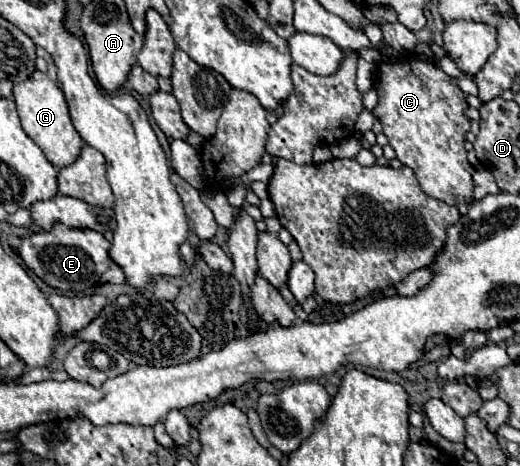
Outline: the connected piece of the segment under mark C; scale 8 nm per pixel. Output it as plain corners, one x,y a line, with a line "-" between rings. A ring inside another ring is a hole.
403,54
399,64
381,62
377,70
379,104
373,114
381,120
383,134
389,146
395,150
397,160
409,166
421,190
447,204
473,200
473,166
465,152
465,134
469,120
463,116
465,94
453,84
453,78
439,70
431,60
415,60
411,54

